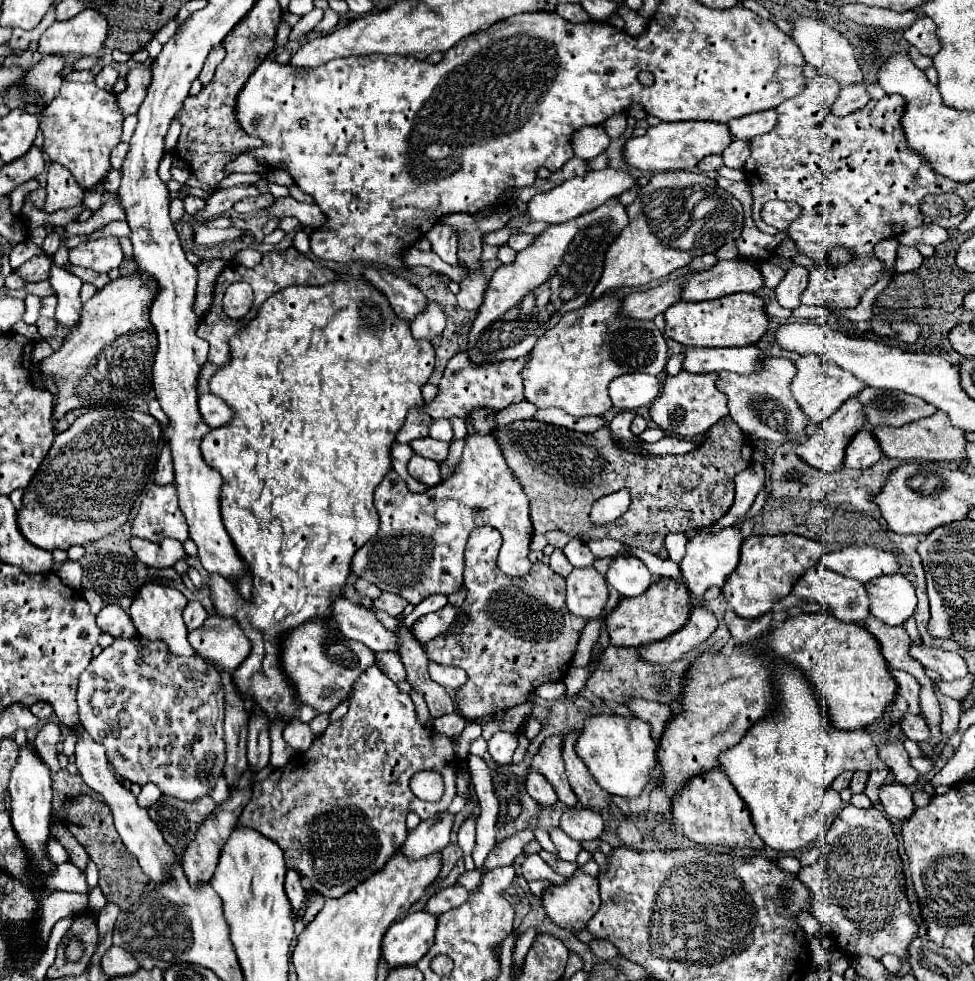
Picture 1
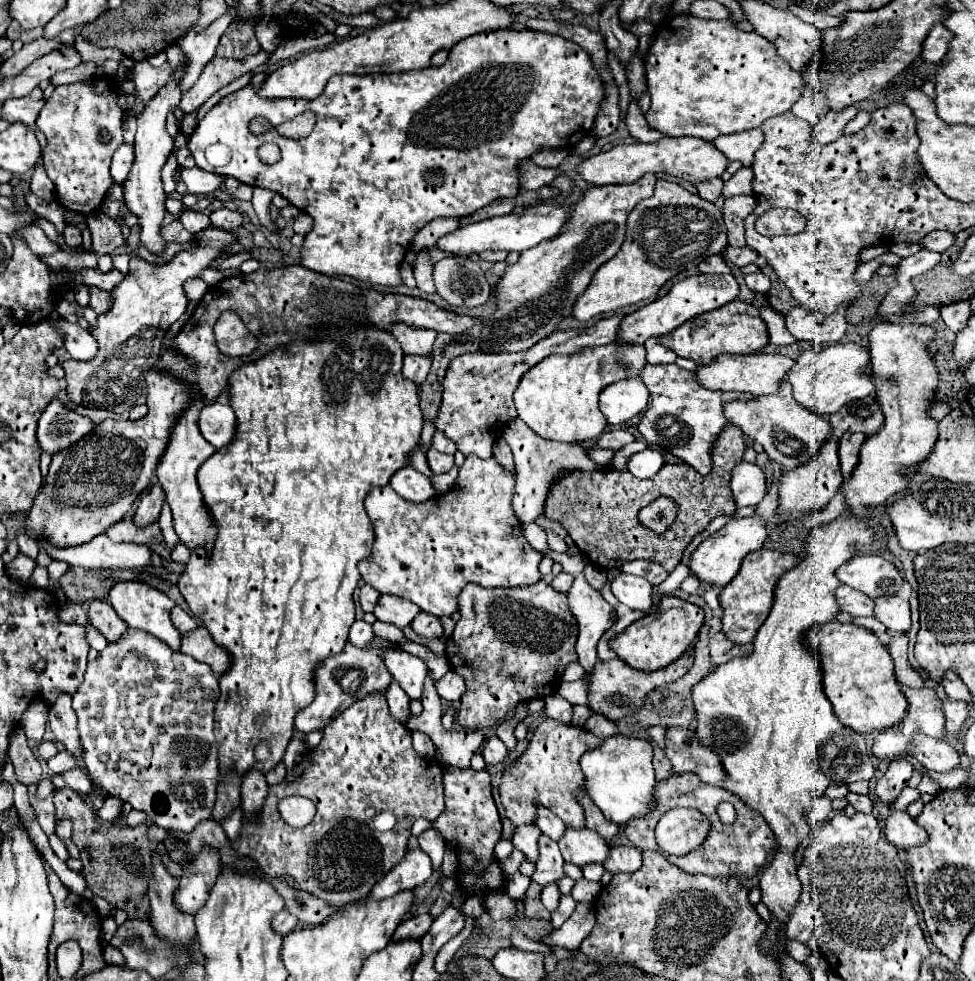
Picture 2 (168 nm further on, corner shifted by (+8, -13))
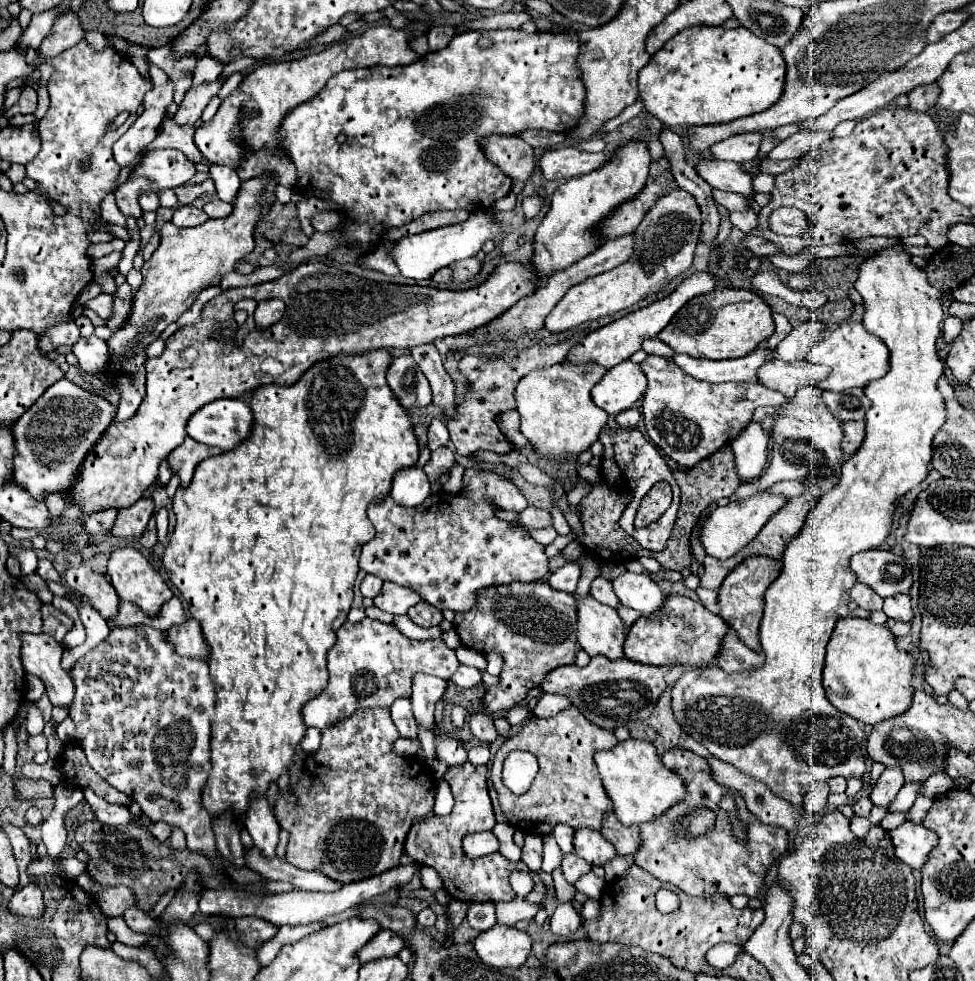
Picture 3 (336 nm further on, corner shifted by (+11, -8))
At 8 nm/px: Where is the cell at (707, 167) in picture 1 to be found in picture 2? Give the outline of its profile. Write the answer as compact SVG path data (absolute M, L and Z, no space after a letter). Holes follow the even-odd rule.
M710 178L710 180L706 180L706 182L696 184L700 196L702 196L704 200L708 200L708 202L716 202L716 200L722 196L722 186L724 186L724 182L722 182L720 178Z

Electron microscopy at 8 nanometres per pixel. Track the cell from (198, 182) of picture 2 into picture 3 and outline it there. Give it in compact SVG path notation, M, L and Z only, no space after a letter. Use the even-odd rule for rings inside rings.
M157 149L157 151L149 151L145 157L143 157L143 163L135 169L133 177L129 181L125 181L117 191L115 191L115 197L117 197L117 207L119 211L125 215L125 217L135 217L139 219L141 217L141 209L139 209L139 203L137 203L137 197L141 191L149 191L149 189L155 189L155 191L161 191L161 189L167 189L167 187L179 187L179 185L185 185L189 183L193 177L195 177L195 165L177 149Z

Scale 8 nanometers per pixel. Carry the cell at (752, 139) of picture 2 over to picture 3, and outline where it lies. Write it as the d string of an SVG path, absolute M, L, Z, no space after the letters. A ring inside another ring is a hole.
M757 131L737 133L711 145L711 153L713 157L725 159L725 161L735 161L735 163L751 161L759 151L759 143L761 143L761 133Z

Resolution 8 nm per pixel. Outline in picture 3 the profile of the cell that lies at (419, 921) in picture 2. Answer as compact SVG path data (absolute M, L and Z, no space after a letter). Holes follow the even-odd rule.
M381 929L375 939L371 939L367 943L367 949L363 947L359 951L359 959L361 963L373 961L373 959L381 959L381 957L393 957L397 955L401 949L405 947L405 939L401 933L389 931L389 929Z

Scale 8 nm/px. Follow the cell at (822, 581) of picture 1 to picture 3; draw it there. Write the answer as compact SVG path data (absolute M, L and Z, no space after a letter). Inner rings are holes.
M855 583L849 591L849 597L853 599L853 603L857 607L867 609L867 611L877 611L883 605L883 599L873 589L867 589L867 585L863 585L863 583Z

